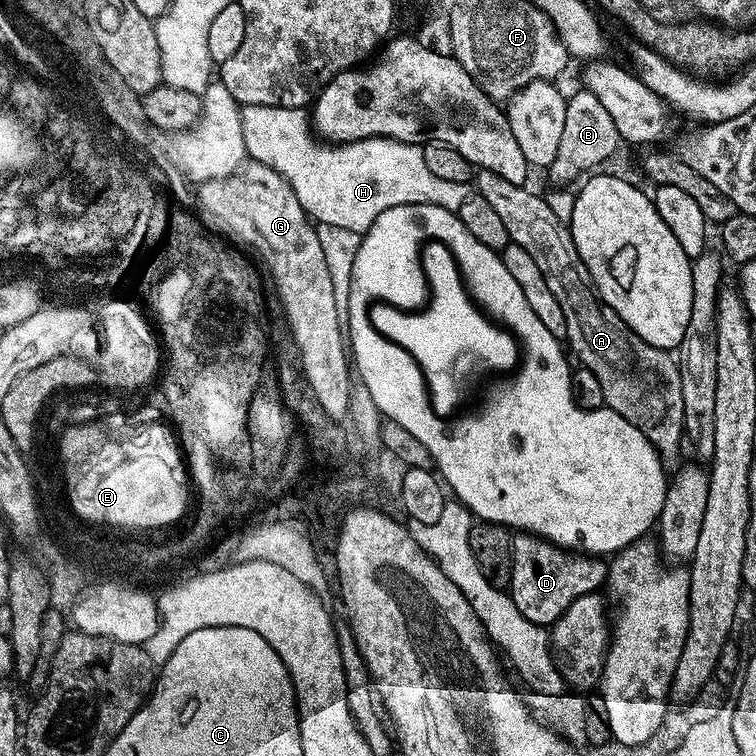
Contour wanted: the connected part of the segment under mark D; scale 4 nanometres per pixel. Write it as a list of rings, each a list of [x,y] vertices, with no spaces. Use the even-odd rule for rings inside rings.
[[[516,534],[512,538],[512,583],[510,595],[514,606],[530,618],[530,622],[551,626],[574,602],[574,598],[582,598],[582,594],[603,589],[608,579],[608,564],[601,557],[594,555],[577,554],[567,548],[559,548],[558,545],[543,540],[540,536],[531,534]]]

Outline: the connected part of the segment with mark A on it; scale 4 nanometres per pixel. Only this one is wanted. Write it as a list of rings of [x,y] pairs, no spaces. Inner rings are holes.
[[[483,170],[477,171],[474,176],[475,191],[482,197],[486,198],[486,202],[490,202],[497,214],[502,217],[502,223],[506,226],[508,231],[508,238],[511,243],[522,246],[522,250],[526,250],[530,254],[530,258],[534,258],[534,262],[538,262],[538,266],[542,270],[542,274],[546,278],[546,286],[550,286],[550,291],[554,293],[554,298],[558,298],[558,306],[562,306],[562,314],[566,314],[566,344],[569,349],[580,359],[579,363],[583,367],[588,368],[598,377],[598,382],[602,382],[602,394],[604,395],[604,403],[609,408],[613,408],[618,414],[622,414],[622,418],[626,418],[626,422],[630,422],[634,426],[638,426],[638,430],[642,430],[642,434],[646,434],[646,438],[655,446],[656,452],[660,455],[660,459],[665,462],[671,462],[680,452],[680,443],[685,443],[686,429],[684,426],[684,403],[682,402],[682,378],[680,373],[682,371],[681,365],[678,363],[671,351],[666,348],[655,348],[646,342],[642,342],[642,338],[638,338],[638,334],[634,334],[630,330],[630,326],[626,326],[626,322],[622,322],[622,318],[618,318],[618,314],[612,307],[607,304],[603,298],[598,294],[594,278],[590,274],[590,270],[586,270],[586,266],[582,262],[582,258],[578,254],[578,250],[574,246],[574,238],[572,237],[571,227],[565,221],[554,218],[554,210],[550,210],[547,199],[543,195],[535,196],[531,192],[531,187],[523,184],[515,184],[514,182],[506,182],[506,178],[498,178],[498,174],[493,172],[486,172]]]

